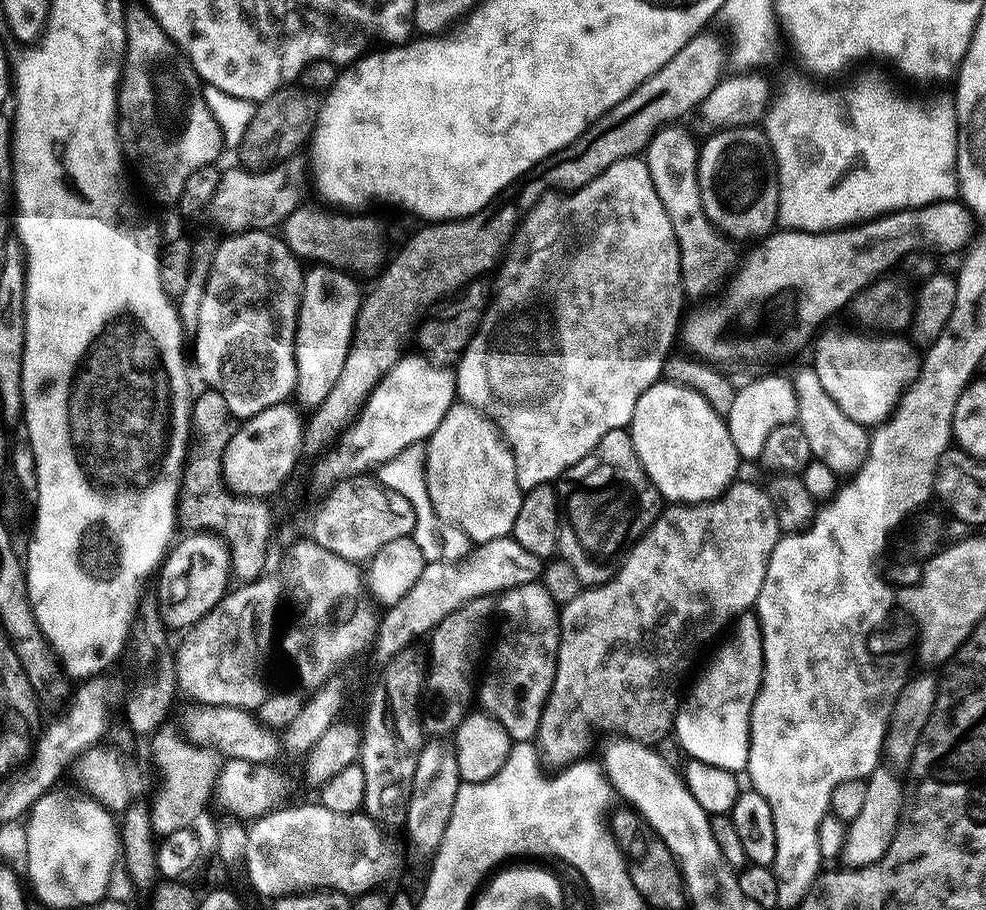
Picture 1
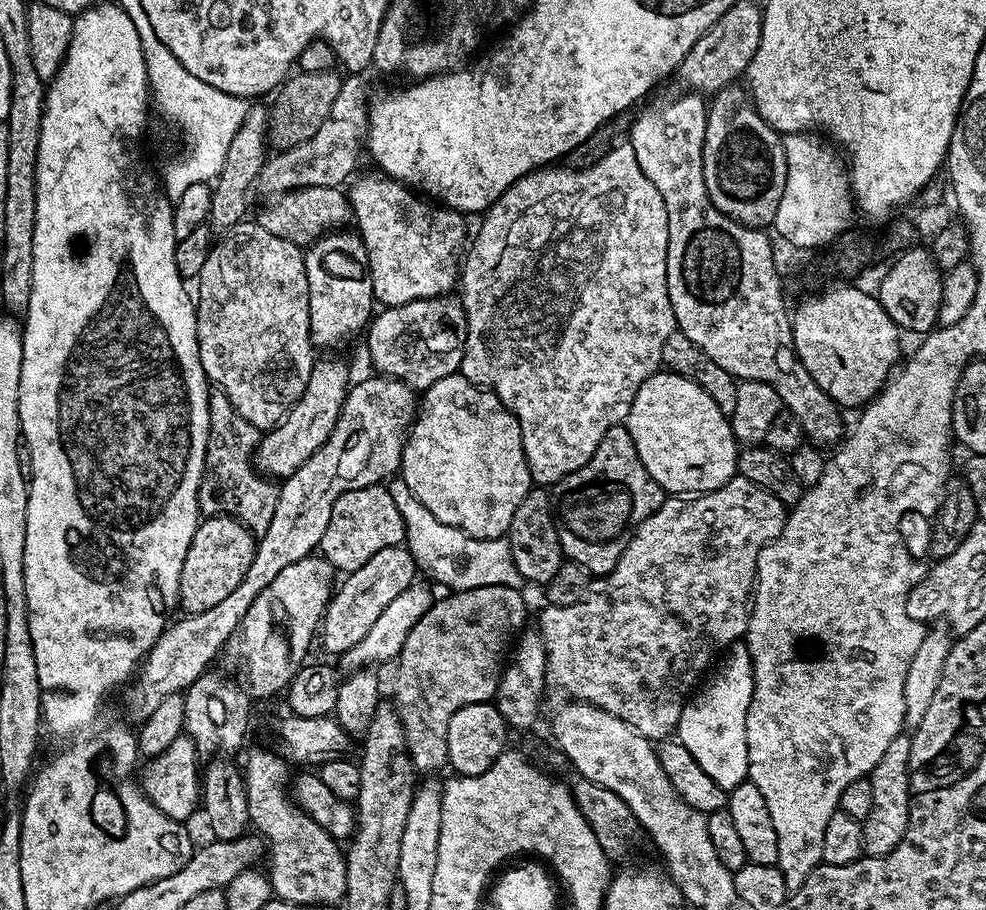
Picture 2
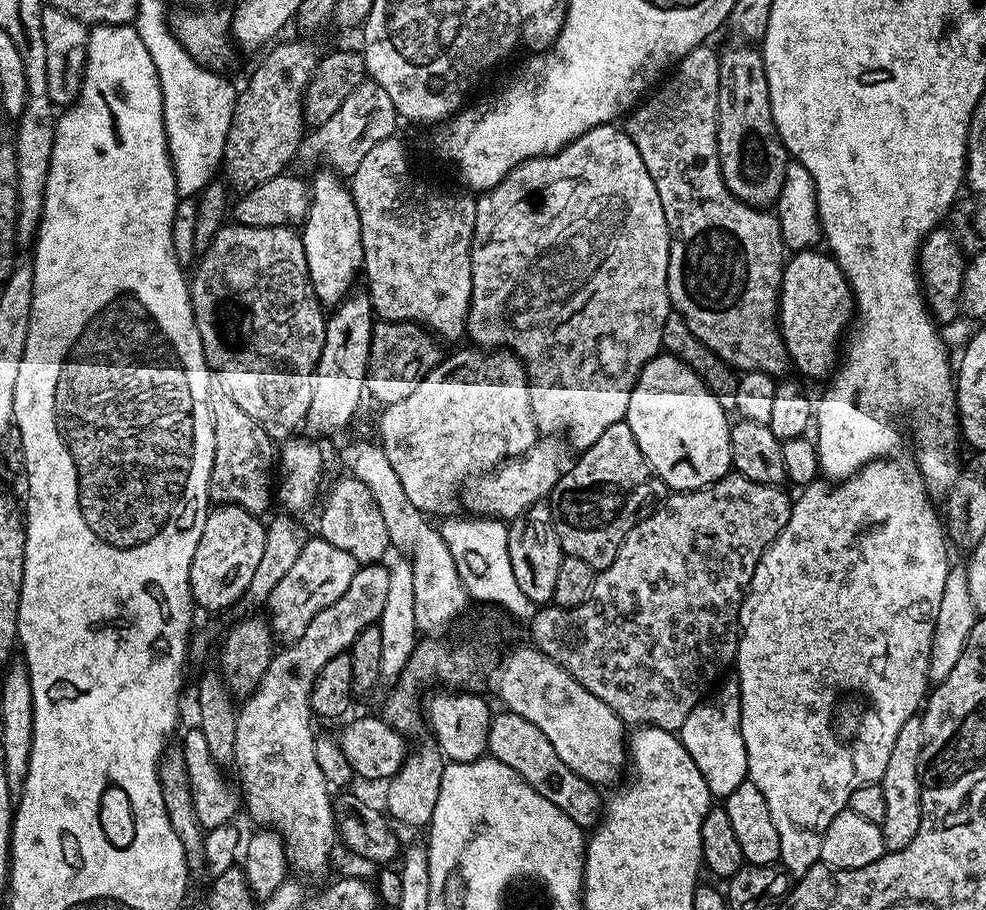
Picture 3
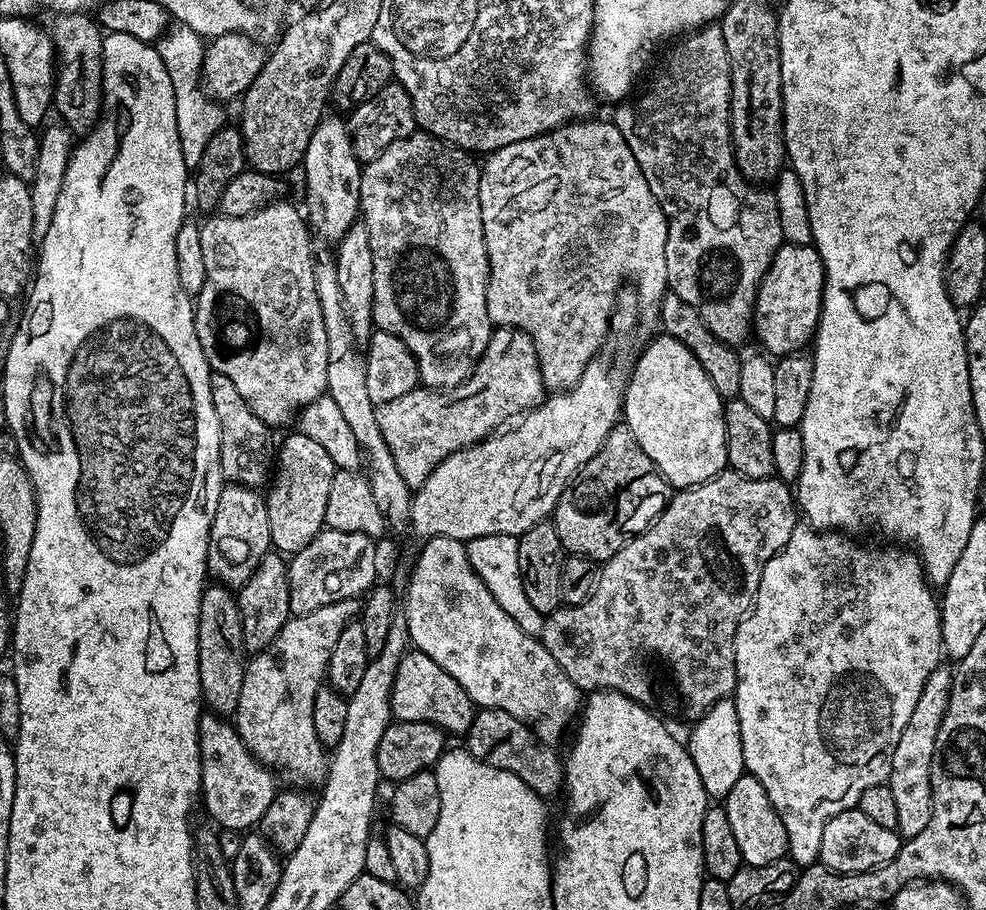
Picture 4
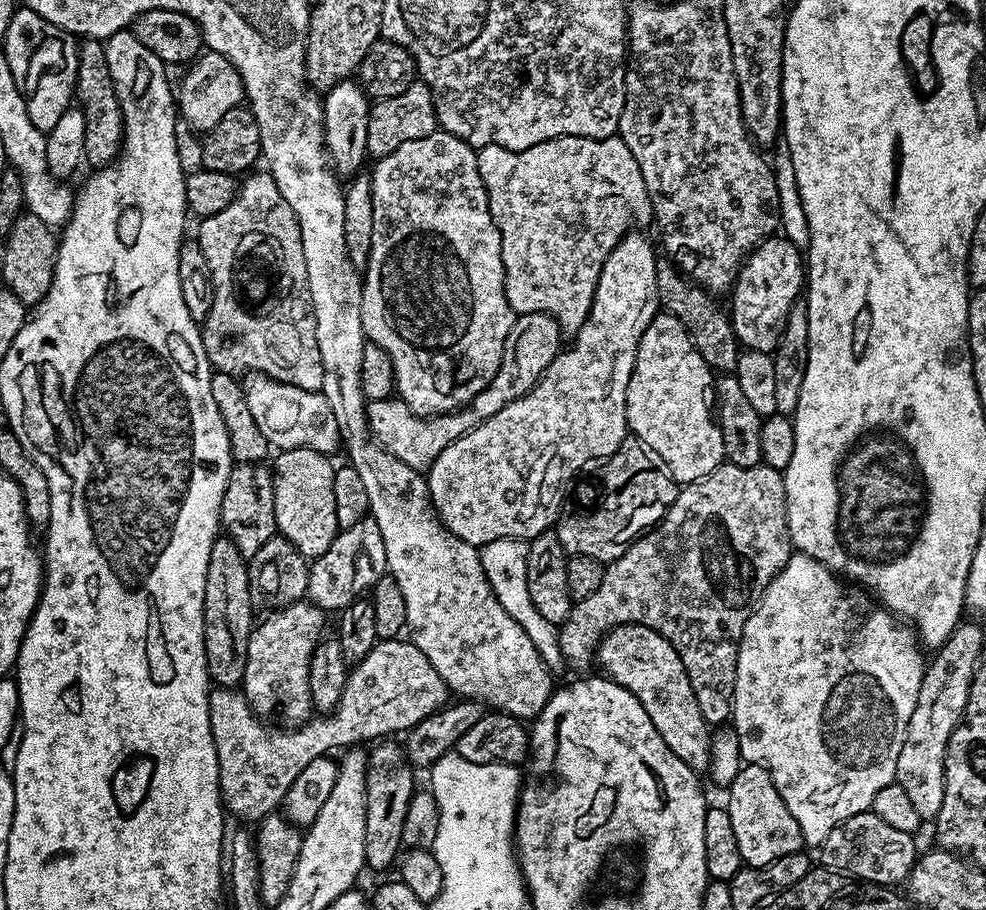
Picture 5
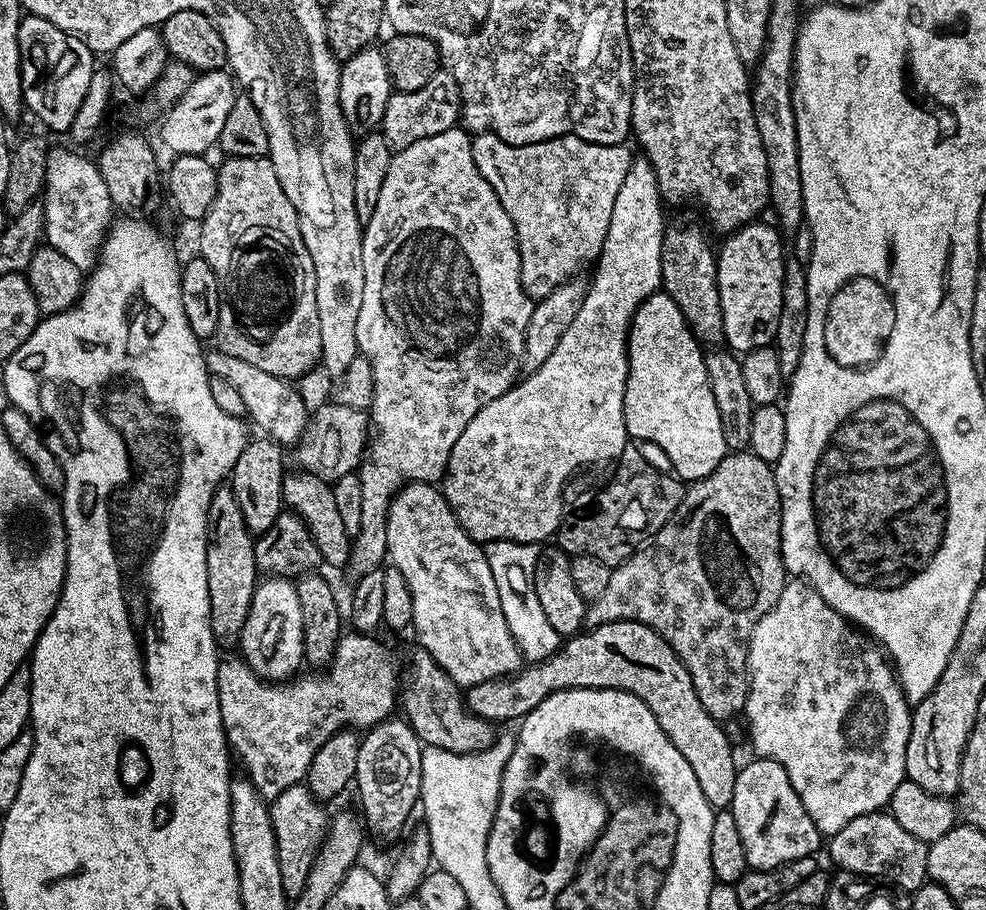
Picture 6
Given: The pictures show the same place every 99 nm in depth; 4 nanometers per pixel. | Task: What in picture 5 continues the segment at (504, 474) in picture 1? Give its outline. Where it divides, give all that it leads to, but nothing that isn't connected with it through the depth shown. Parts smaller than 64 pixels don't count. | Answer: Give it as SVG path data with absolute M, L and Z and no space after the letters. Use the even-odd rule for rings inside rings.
M525 312L517 315L512 323L510 334L506 338L506 346L502 354L502 362L498 366L498 374L490 382L490 386L483 388L471 402L454 412L443 412L440 416L419 416L406 406L406 402L399 398L386 400L369 400L368 426L373 437L383 444L389 452L395 454L399 460L406 462L406 466L427 470L442 454L446 446L454 443L459 436L472 428L477 428L483 420L489 420L498 410L502 410L510 402L525 396L529 390L544 376L544 372L554 362L554 358L562 351L562 333L558 322L546 312Z

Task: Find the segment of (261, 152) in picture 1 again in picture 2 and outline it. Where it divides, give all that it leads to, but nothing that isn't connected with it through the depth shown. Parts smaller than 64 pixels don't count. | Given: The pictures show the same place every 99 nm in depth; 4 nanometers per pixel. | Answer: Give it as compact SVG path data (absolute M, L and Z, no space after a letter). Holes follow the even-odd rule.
M336 70L328 72L297 71L289 75L275 93L272 108L268 113L268 143L273 149L283 150L298 146L298 142L306 142L306 138L314 138L318 126L326 122L326 114L330 114L330 106L334 106L334 98L338 98L338 90L342 79Z

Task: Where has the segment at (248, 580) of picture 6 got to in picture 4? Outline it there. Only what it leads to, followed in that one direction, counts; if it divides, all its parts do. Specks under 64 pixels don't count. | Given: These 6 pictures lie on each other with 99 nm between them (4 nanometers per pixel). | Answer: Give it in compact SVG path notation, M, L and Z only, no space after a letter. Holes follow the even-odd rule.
M207 585L200 599L198 624L199 684L203 703L219 716L233 715L242 692L246 653L242 638L240 605L225 585Z

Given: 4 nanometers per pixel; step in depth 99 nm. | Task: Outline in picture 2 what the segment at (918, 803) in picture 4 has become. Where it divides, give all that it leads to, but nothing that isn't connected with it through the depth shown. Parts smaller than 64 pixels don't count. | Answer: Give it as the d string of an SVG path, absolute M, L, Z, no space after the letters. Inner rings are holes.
M901 734L886 746L882 759L878 766L870 773L870 779L874 786L874 810L870 812L870 818L862 821L864 825L864 851L870 856L885 856L890 854L902 842L902 838L908 829L910 822L910 802L912 791L910 790L911 772L908 771L910 762L911 735Z

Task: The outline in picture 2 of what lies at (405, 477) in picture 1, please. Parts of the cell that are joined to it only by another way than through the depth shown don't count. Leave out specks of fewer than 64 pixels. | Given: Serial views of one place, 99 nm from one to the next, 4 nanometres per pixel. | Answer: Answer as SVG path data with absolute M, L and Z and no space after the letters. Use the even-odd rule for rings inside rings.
M399 478L393 480L393 484L389 483L387 489L394 498L398 510L404 515L406 546L421 569L426 568L432 572L440 583L453 591L495 584L517 587L512 551L503 539L476 539L456 527L448 530L448 526L434 518L430 510L426 510L426 506L422 506L422 502L418 502L418 498L410 494L410 488L406 486L404 480Z

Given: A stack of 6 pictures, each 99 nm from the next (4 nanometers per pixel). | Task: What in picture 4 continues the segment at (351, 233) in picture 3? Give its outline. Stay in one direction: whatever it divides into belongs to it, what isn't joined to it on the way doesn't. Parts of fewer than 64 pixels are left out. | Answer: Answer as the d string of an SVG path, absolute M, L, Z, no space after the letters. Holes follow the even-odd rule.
M331 114L321 119L304 151L303 168L304 184L308 187L308 200L312 203L311 223L317 233L320 231L326 239L339 242L350 225L357 223L361 215L362 162L352 149L352 133L345 121L343 124L338 117Z

